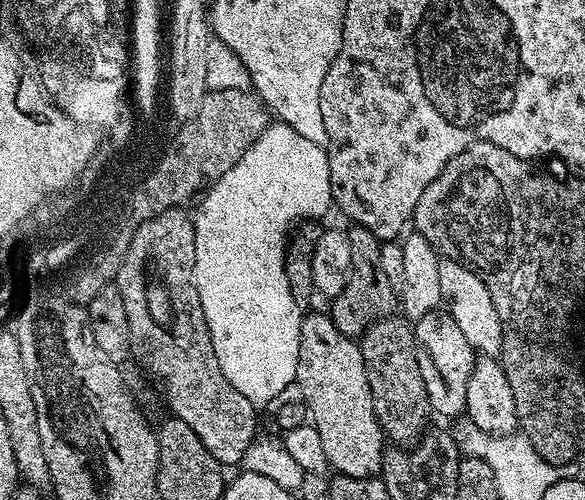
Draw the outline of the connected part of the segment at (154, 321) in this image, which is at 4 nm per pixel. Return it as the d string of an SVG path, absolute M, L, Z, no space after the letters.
M170 208L156 216L150 216L147 221L133 234L133 240L127 247L127 252L123 256L119 273L113 283L114 287L121 290L121 299L125 301L125 314L129 317L129 338L131 339L131 356L139 359L139 364L152 376L155 380L163 380L163 396L167 399L167 404L171 407L170 415L176 420L185 422L185 426L189 426L193 430L193 434L197 434L197 438L201 438L201 442L205 445L205 450L209 450L209 454L213 454L213 458L217 458L217 462L224 466L239 466L242 462L242 455L245 450L257 437L255 431L255 412L256 405L249 402L249 398L245 398L245 394L241 394L237 390L233 390L233 386L229 382L229 378L225 378L225 374L221 374L221 366L217 362L217 354L213 354L213 338L209 338L209 326L205 322L205 310L201 310L201 298L197 298L197 286L193 278L193 262L195 261L195 221L184 209Z

